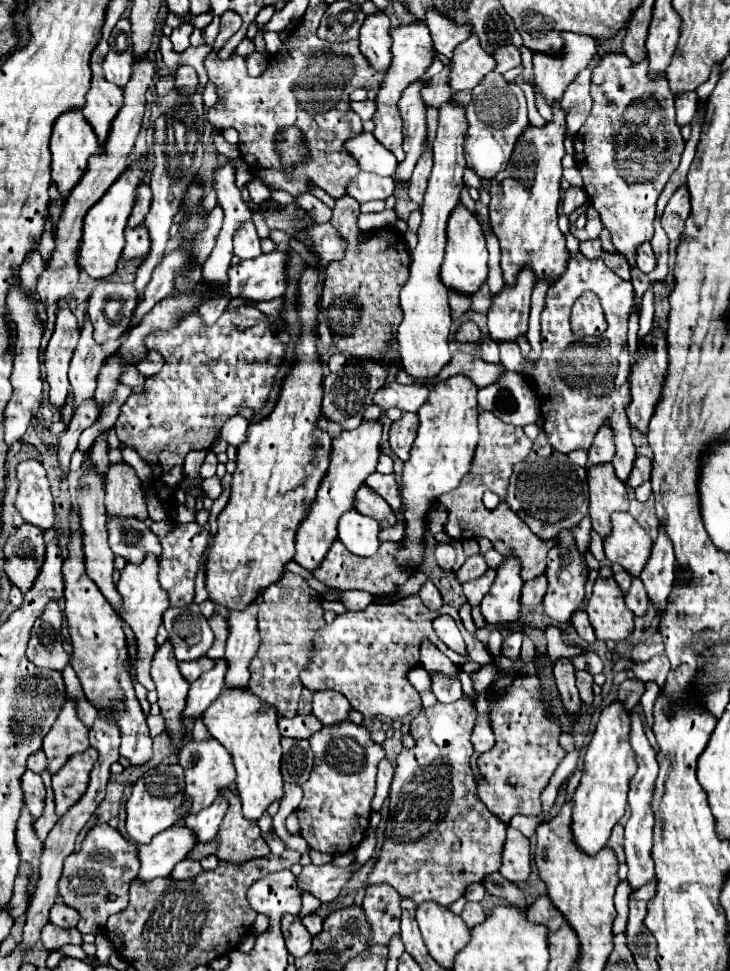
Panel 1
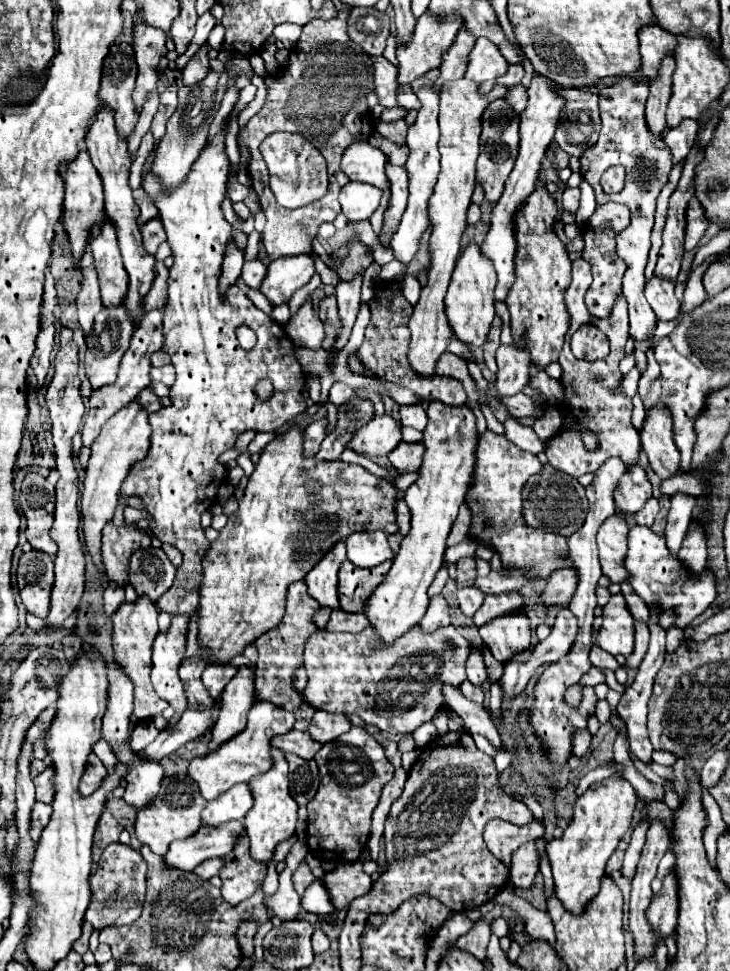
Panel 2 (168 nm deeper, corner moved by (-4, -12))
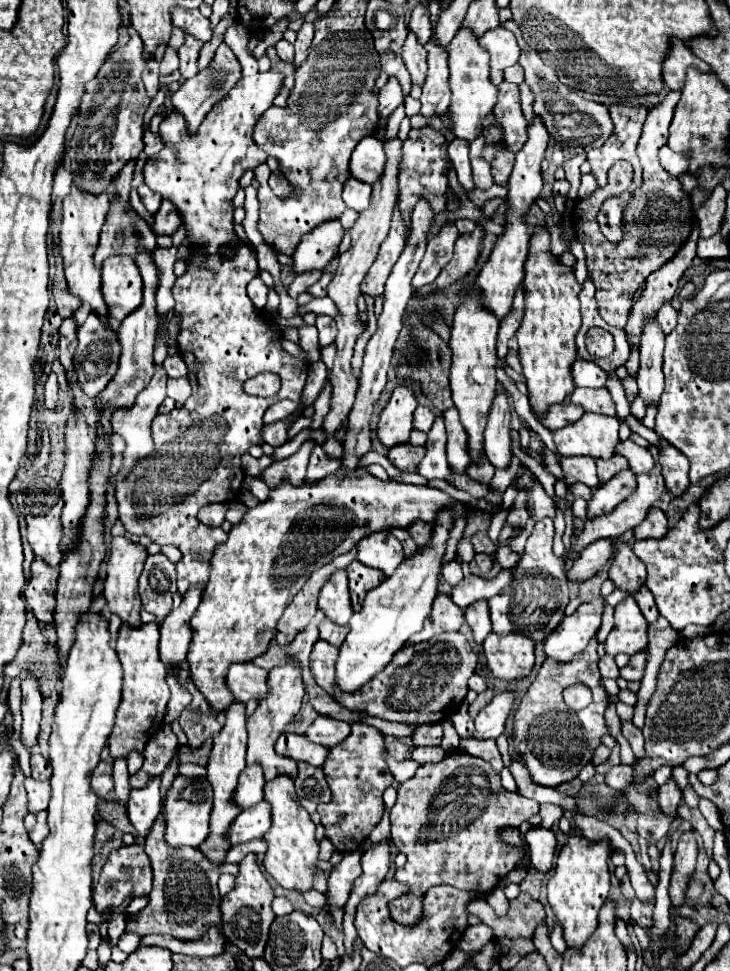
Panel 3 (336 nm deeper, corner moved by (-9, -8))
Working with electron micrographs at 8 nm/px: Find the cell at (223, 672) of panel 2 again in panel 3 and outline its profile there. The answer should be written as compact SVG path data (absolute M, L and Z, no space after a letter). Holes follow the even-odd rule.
M234 663L226 675L226 687L230 689L236 701L262 699L266 693L266 677L268 671L252 665L252 663Z

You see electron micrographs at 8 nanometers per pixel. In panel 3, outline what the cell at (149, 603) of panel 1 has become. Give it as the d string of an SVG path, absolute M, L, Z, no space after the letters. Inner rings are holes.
M122 623L116 639L116 653L124 669L124 689L122 701L116 711L116 723L108 739L108 749L112 757L126 757L132 749L142 751L148 739L160 729L166 713L166 703L170 699L170 689L166 683L164 665L160 663L158 651L158 623L142 623L138 627L130 627Z

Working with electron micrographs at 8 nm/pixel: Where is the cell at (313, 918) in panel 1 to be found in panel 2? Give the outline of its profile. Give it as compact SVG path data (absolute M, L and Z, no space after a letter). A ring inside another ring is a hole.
M315 929L315 933L313 933L313 951L315 953L323 953L323 951L327 951L329 949L329 939L327 939L327 935L321 931L321 929Z

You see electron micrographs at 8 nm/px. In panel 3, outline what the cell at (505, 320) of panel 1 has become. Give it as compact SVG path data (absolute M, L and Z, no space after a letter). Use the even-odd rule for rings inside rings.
M504 393L494 397L492 409L488 413L488 425L484 431L484 451L494 467L508 467L510 449L510 403Z

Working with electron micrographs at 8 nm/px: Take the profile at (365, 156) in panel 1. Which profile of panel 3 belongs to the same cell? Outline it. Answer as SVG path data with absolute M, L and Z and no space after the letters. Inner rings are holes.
M364 137L352 153L350 175L364 183L376 183L384 173L384 165L386 153L382 141L376 137Z

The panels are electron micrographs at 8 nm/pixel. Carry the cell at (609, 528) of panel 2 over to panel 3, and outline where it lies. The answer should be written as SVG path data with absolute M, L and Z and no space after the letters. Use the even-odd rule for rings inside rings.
M612 539L616 547L616 555L610 563L610 579L618 589L624 591L636 591L636 587L644 585L646 579L646 567L644 563L634 555L632 547L624 543L622 539Z

